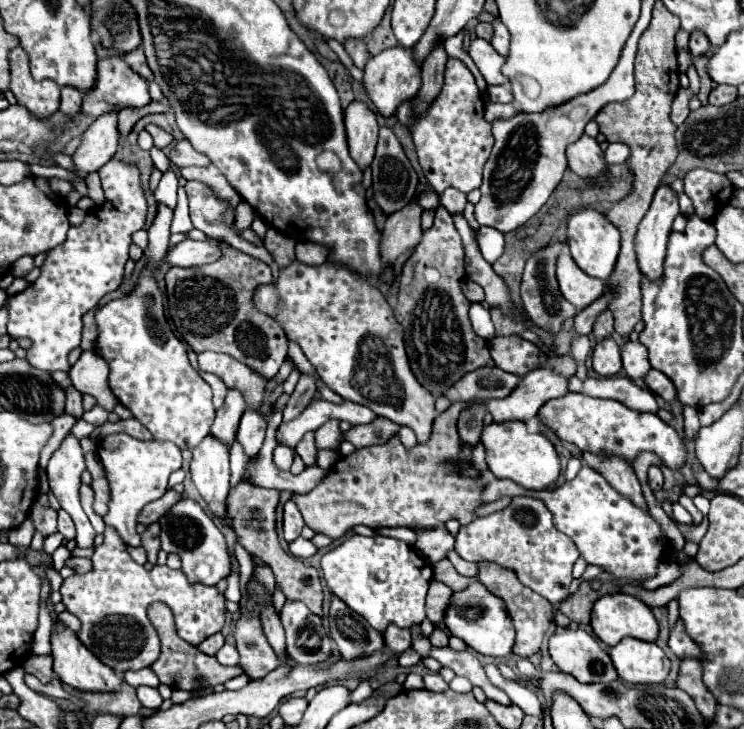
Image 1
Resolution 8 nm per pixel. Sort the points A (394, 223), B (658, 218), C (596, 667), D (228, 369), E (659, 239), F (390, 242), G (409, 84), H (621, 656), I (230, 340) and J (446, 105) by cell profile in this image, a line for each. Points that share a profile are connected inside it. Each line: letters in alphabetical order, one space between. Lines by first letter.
A F
B E
C
D
G
H
I
J

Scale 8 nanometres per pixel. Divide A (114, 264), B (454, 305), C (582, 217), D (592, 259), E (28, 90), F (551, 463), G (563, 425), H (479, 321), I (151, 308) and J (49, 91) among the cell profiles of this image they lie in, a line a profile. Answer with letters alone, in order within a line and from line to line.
A
B
C D
E J
F
G
H
I

